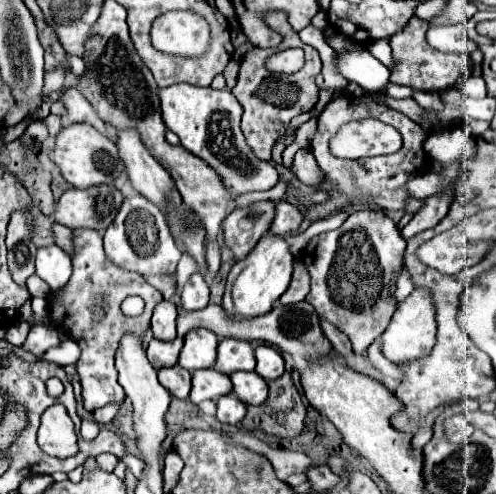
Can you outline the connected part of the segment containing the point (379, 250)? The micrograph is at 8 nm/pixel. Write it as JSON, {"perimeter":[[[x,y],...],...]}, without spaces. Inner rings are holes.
{"perimeter":[[[379,209],[351,213],[339,229],[311,237],[303,249],[303,263],[311,275],[311,291],[305,301],[315,307],[319,317],[349,337],[355,353],[363,353],[381,337],[397,309],[393,293],[401,273],[403,253],[405,239],[395,223]]]}

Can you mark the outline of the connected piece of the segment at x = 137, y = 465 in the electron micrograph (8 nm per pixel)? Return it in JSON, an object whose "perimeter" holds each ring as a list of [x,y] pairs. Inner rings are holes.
{"perimeter":[[[125,455],[123,457],[123,463],[127,465],[127,469],[135,475],[135,477],[141,477],[143,475],[143,469],[145,469],[145,463],[141,457],[135,457],[135,455]]]}

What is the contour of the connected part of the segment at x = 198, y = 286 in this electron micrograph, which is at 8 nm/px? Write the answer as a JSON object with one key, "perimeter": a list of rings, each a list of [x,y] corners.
{"perimeter":[[[195,273],[181,291],[181,307],[185,311],[197,311],[205,309],[207,305],[209,305],[209,285],[203,275]]]}

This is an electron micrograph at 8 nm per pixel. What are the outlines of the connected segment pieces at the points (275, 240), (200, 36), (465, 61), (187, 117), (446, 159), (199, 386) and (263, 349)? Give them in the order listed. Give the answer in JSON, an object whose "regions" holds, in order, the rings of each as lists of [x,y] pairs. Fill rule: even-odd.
{"regions":[[[[271,233],[263,235],[255,249],[239,261],[229,277],[227,277],[227,291],[223,297],[223,307],[229,311],[233,319],[249,319],[265,315],[273,309],[273,303],[287,291],[293,273],[293,255],[289,253],[289,245],[283,237],[273,237]]],[[[169,11],[153,21],[151,39],[159,51],[197,57],[205,53],[209,45],[210,28],[207,21],[195,13]]],[[[411,17],[407,27],[389,39],[389,45],[393,49],[391,55],[395,63],[389,77],[391,83],[407,85],[411,89],[421,89],[421,91],[443,91],[443,89],[451,89],[459,81],[459,77],[472,67],[469,54],[441,53],[429,47],[425,41],[425,33],[429,27],[431,27],[429,21]]],[[[177,83],[177,85],[161,89],[159,97],[161,97],[161,113],[163,113],[163,121],[165,121],[167,129],[171,129],[179,135],[181,145],[187,151],[201,157],[211,169],[215,169],[215,173],[221,177],[223,185],[227,187],[227,191],[231,195],[241,195],[241,193],[249,193],[249,191],[269,191],[271,187],[277,185],[275,165],[271,161],[259,161],[255,157],[255,153],[251,151],[251,147],[247,145],[243,131],[239,129],[243,109],[231,91],[225,91],[225,89],[217,91],[213,87],[195,87],[191,83]]],[[[459,125],[429,135],[423,147],[425,153],[429,153],[429,157],[437,159],[439,163],[453,163],[461,157],[473,157],[475,139],[465,131],[465,127]]],[[[199,369],[193,373],[193,385],[191,385],[191,401],[201,403],[205,399],[217,401],[223,395],[229,395],[231,389],[231,379],[225,377],[223,373],[217,373],[215,369]]],[[[259,345],[259,347],[255,349],[255,357],[257,357],[257,367],[255,367],[255,371],[257,371],[267,383],[271,383],[271,381],[275,381],[277,377],[283,375],[283,371],[285,371],[285,367],[283,367],[283,357],[281,357],[281,353],[279,353],[275,347],[271,347],[271,345]]]]}

